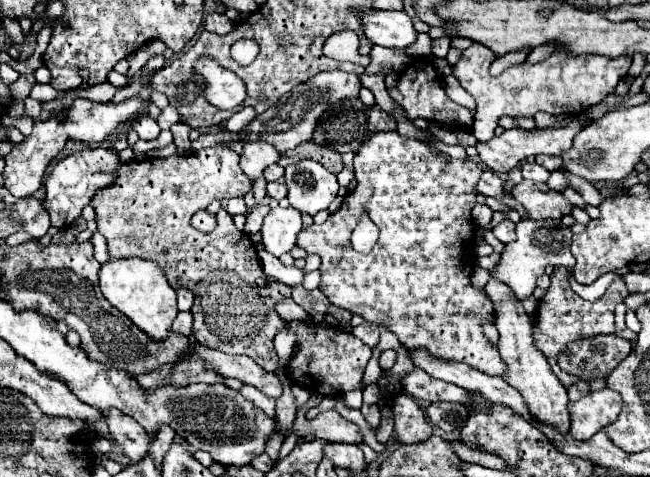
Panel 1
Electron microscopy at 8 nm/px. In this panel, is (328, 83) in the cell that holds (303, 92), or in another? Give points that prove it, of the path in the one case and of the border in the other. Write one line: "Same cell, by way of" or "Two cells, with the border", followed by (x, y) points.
Same cell, by way of (323, 88)

